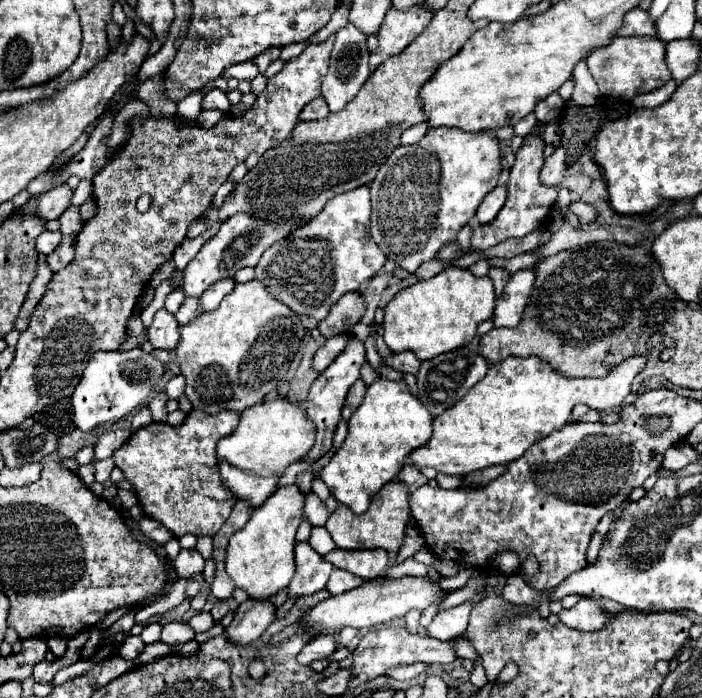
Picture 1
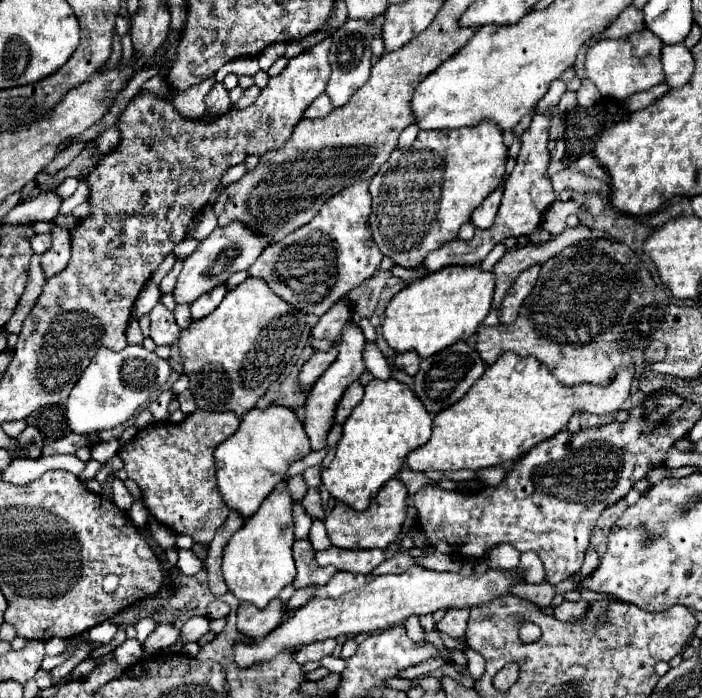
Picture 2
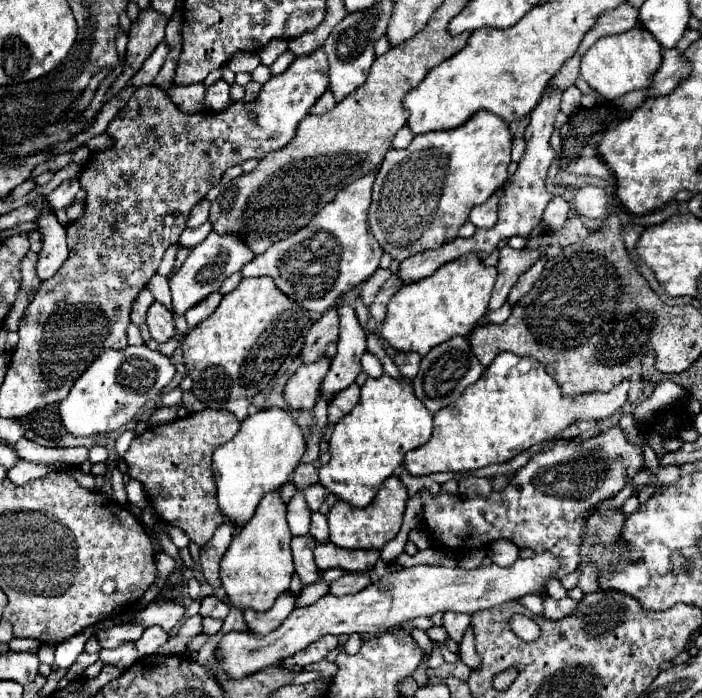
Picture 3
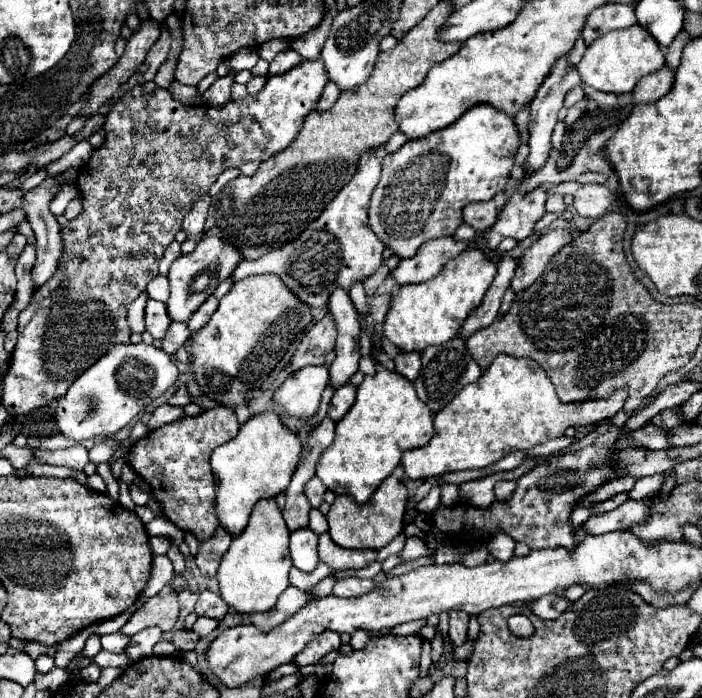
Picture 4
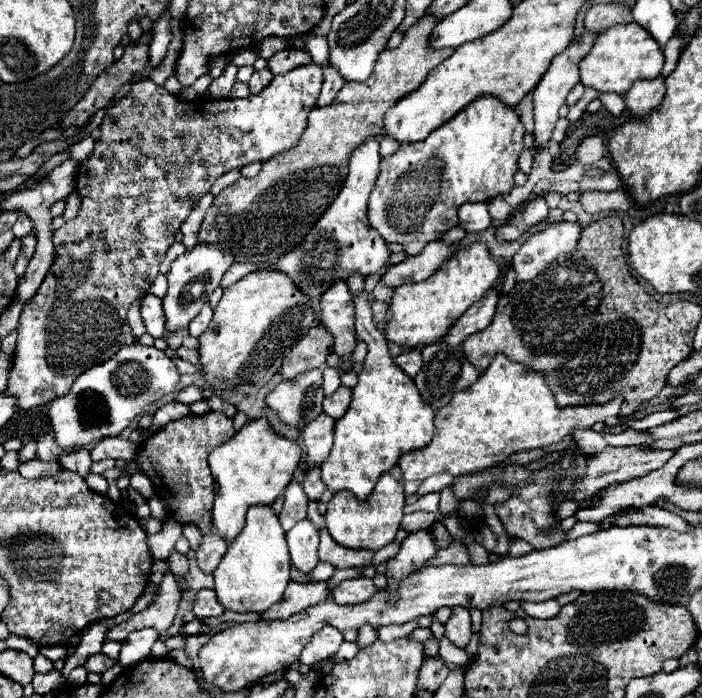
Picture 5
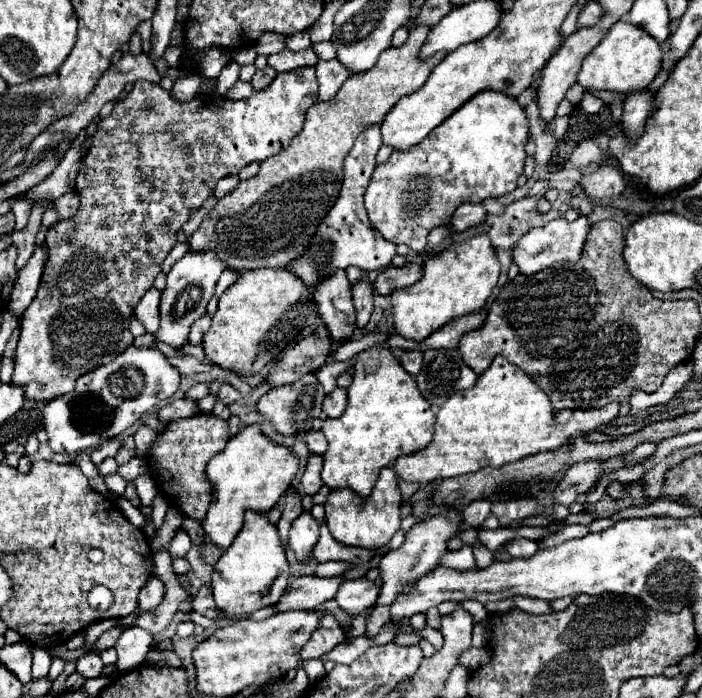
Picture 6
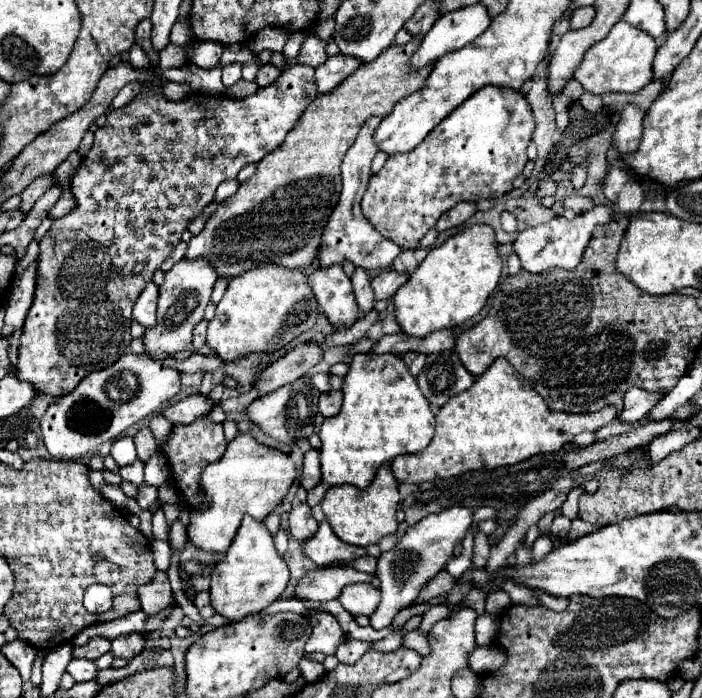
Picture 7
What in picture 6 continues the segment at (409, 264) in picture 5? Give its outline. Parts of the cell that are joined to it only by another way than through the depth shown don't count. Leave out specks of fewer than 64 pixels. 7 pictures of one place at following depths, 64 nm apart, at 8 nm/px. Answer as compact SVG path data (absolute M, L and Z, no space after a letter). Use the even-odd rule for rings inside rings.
M418 260L416 264L410 264L410 266L404 266L404 268L396 268L396 266L386 268L384 272L378 274L378 278L374 282L376 294L388 296L392 290L412 286L414 280L420 280L422 264L424 264L424 260Z

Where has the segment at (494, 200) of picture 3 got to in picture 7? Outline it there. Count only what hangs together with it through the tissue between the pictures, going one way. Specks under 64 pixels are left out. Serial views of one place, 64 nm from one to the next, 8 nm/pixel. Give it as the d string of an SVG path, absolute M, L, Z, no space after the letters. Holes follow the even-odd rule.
M460 202L460 204L456 204L454 208L450 208L446 214L442 214L442 218L440 218L438 224L436 224L436 230L438 230L438 232L444 232L444 230L448 230L448 228L460 226L460 224L464 224L474 212L476 212L476 204L474 204L474 202Z

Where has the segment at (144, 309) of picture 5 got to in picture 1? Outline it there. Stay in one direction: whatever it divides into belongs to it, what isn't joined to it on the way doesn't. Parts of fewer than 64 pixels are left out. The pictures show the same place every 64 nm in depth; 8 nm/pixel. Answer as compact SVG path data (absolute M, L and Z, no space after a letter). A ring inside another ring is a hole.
M166 308L156 312L152 326L148 328L148 340L152 342L154 348L166 348L166 350L176 348L176 344L180 340L178 322Z

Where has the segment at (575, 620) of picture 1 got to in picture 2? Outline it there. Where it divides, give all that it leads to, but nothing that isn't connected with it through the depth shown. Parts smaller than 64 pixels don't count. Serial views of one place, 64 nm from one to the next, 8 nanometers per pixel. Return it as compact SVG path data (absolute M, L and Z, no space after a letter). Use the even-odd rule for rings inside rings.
M564 600L560 606L554 608L554 618L562 620L562 622L572 622L572 620L580 620L584 616L588 602L580 600L580 602L568 602Z

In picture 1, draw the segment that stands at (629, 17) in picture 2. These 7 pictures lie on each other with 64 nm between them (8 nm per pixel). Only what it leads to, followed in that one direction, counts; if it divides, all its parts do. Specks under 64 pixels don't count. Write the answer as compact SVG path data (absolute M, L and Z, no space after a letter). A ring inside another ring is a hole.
M632 8L624 14L624 22L616 36L656 36L652 28L652 20L648 20L648 14L640 8Z

